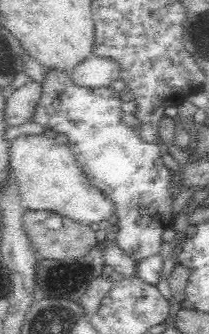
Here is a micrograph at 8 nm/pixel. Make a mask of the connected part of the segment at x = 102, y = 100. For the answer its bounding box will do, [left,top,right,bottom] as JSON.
[29,69,173,261]

